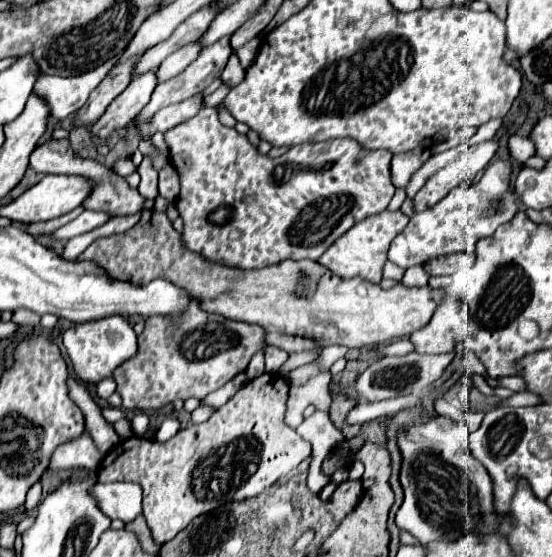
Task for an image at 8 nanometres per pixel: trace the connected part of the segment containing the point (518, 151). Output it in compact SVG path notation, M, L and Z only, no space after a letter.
M511 135L509 137L509 151L511 157L525 163L529 157L535 155L535 143L529 141L529 137L519 137L519 135Z

